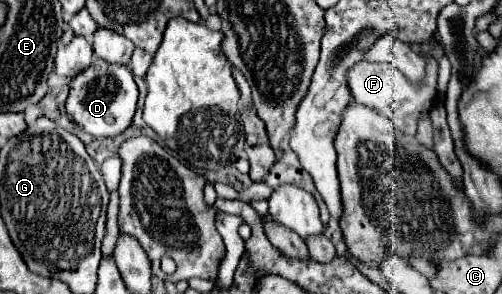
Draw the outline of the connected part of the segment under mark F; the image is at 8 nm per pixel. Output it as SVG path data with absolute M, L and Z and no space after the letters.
M426 59L426 83L421 82L417 85L411 85L407 79L403 79L403 73L387 63L371 63L371 61L361 61L357 63L347 79L349 87L353 93L353 99L359 105L365 107L375 107L381 115L385 115L395 129L399 129L405 135L415 135L417 129L417 119L421 113L431 111L434 100L438 95L437 75L439 65L434 59Z

